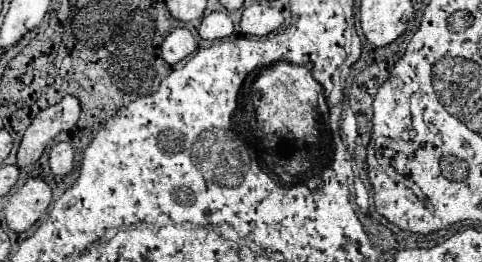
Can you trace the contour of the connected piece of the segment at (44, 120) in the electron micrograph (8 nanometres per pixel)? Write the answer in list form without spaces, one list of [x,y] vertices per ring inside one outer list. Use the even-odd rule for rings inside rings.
[[[65,96],[59,104],[41,110],[33,118],[31,126],[27,128],[21,140],[21,148],[17,152],[17,166],[23,168],[35,162],[43,154],[45,146],[57,134],[73,130],[73,126],[79,120],[79,114],[81,114],[81,102],[77,96]]]

